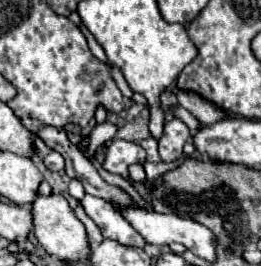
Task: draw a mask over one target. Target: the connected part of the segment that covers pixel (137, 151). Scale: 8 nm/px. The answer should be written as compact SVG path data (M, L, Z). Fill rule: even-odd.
M114 140L106 150L104 168L108 172L114 172L114 174L128 178L128 166L134 162L142 164L144 160L146 160L146 152L140 144L126 142L126 140Z

